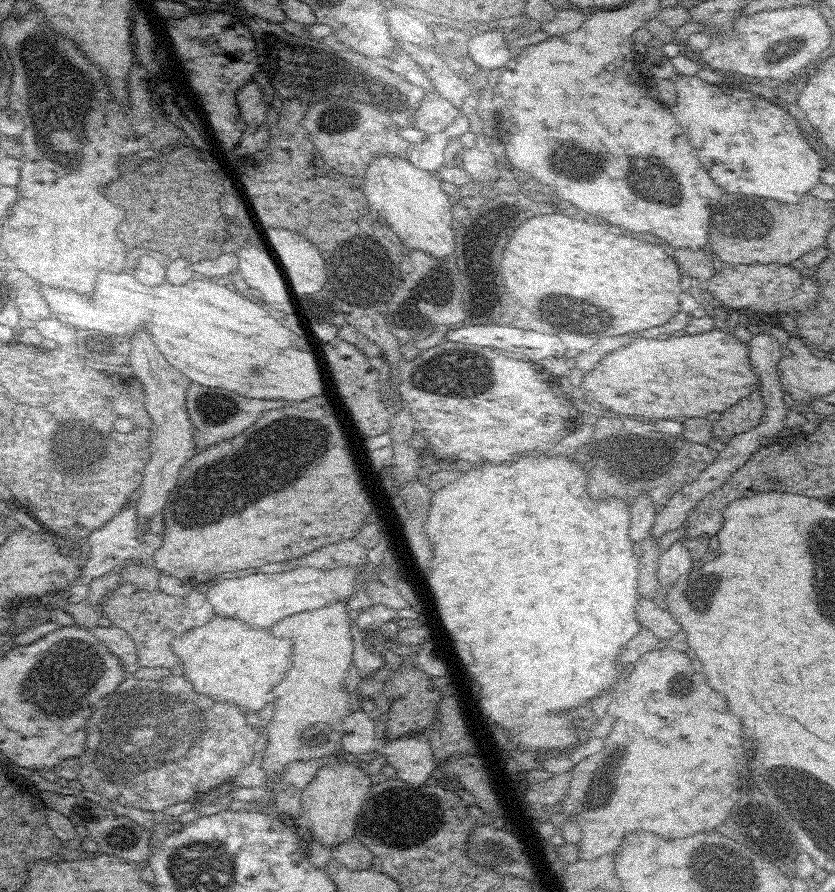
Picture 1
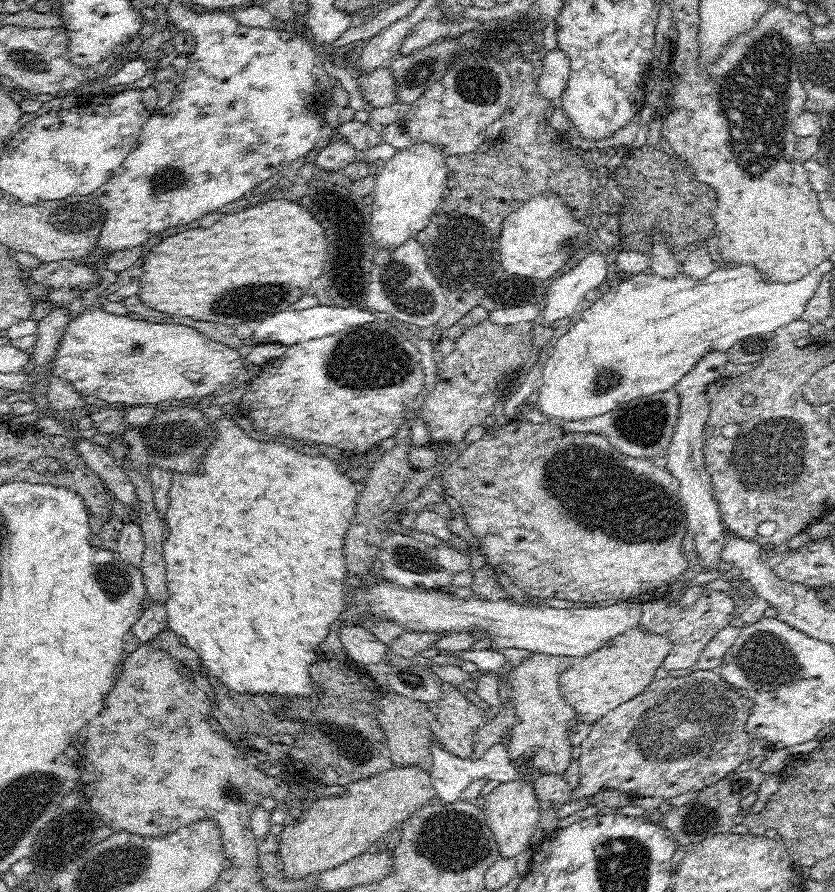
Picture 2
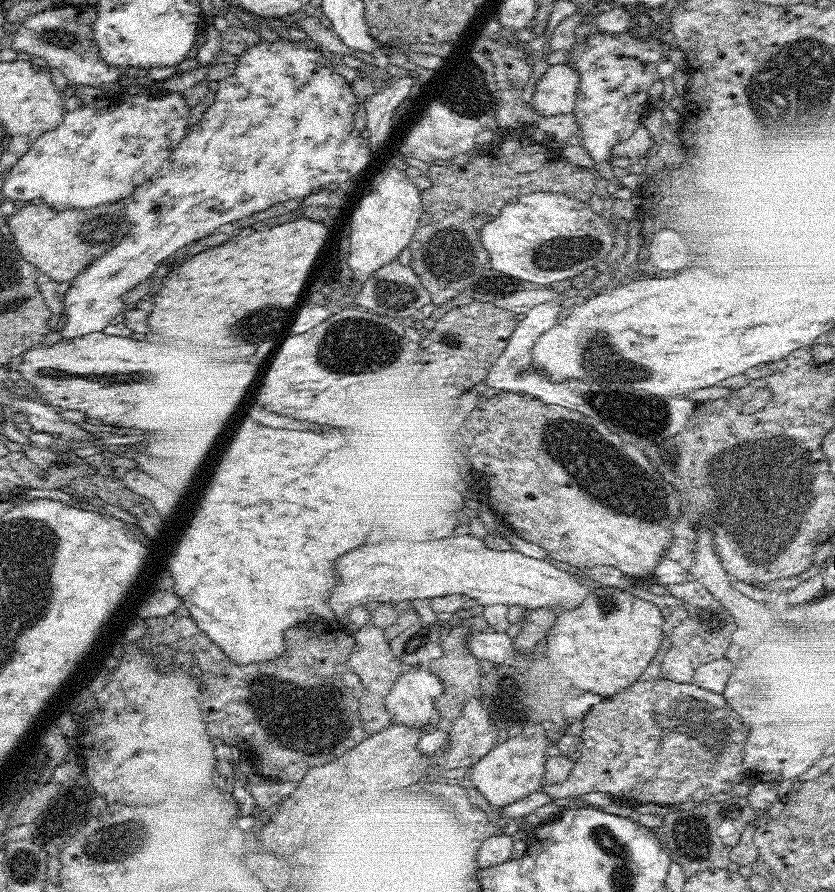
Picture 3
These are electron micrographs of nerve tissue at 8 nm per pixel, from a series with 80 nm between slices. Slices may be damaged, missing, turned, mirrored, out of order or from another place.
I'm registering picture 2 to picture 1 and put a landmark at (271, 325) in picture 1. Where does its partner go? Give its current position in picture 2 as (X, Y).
(583, 328)

